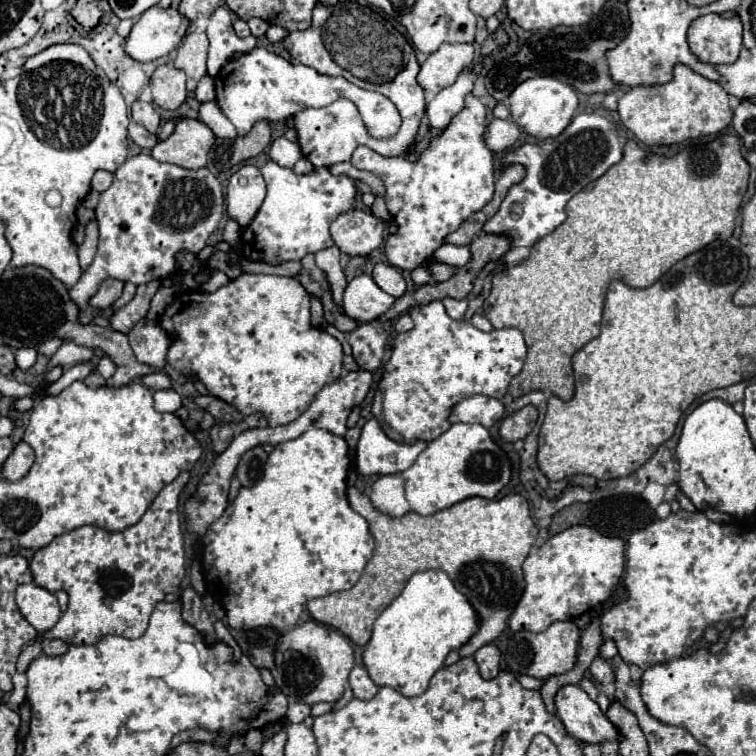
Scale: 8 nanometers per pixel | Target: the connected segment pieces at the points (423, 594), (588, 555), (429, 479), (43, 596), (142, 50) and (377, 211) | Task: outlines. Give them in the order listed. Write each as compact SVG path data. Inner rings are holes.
M425 570L411 576L403 592L381 612L373 624L371 640L363 652L363 664L377 686L391 686L403 696L419 696L427 690L431 676L443 666L445 656L451 650L459 650L469 642L469 638L479 630L479 616L475 614L471 602L453 586L443 570Z
M571 526L555 534L523 562L527 586L509 618L509 628L513 632L543 632L551 622L575 620L611 596L623 576L623 568L625 542L621 538L607 538L587 526Z
M453 424L445 434L427 444L413 466L397 474L381 476L373 484L371 502L389 516L403 516L407 512L429 516L473 496L495 500L509 482L511 460L493 442L489 430L479 424Z
M19 584L15 590L15 602L23 618L27 618L27 622L39 634L51 630L61 618L61 610L55 594L35 584Z
M153 6L139 16L125 42L125 52L139 62L149 62L167 56L179 46L189 20L177 8Z
M375 198L375 204L371 206L371 212L373 212L373 216L377 216L377 218L383 218L385 222L389 222L391 220L391 214L389 214L389 210L387 210L387 206L385 206L385 200L383 198Z

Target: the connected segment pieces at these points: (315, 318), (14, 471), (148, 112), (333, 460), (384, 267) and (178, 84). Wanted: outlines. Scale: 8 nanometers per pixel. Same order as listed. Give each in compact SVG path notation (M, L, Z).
M311 296L311 324L315 328L325 328L327 322L323 318L323 306L321 306L321 300L317 296Z
M19 442L19 444L15 446L15 450L11 452L11 456L7 458L7 462L3 464L3 468L1 468L1 478L7 480L7 482L17 482L17 480L21 480L23 476L27 476L33 460L35 460L33 450L31 450L25 442Z
M135 102L133 106L131 106L131 116L133 116L133 120L137 122L137 124L141 124L141 126L145 126L145 130L151 130L151 134L155 134L157 130L159 130L159 114L155 112L155 108L151 106L151 104L147 104L147 102Z
M317 422L299 438L281 442L269 454L265 474L255 486L239 490L223 516L203 536L203 576L207 592L225 608L231 628L273 626L287 630L297 624L305 604L333 592L349 590L361 578L375 542L369 524L347 500L349 446L343 436L323 430Z
M377 264L377 266L373 268L373 278L375 278L375 284L377 284L381 290L385 290L387 294L391 294L391 296L395 296L395 298L399 298L399 296L405 292L405 288L407 288L405 278L403 278L401 272L399 272L395 266L391 266L391 264Z
M163 64L151 74L153 102L165 110L177 110L187 98L183 70Z

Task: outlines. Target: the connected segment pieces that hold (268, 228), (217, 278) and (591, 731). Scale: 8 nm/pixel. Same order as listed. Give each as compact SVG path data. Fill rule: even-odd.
M273 160L263 164L261 174L267 182L267 196L253 222L241 234L243 256L247 260L251 258L279 266L329 248L333 244L331 234L327 234L329 222L333 222L341 212L351 210L357 194L355 180L333 176L329 168L313 168L311 174L299 176L291 168L281 168Z
M217 272L217 274L213 274L205 284L201 284L201 290L203 292L215 292L215 290L219 290L221 286L225 286L229 282L229 278L225 276L225 272Z
M563 686L555 696L555 708L561 722L565 722L565 730L575 740L585 744L619 740L617 728L607 720L607 716L581 686Z

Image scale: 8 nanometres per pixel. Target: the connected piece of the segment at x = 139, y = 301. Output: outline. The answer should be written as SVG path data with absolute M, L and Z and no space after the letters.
M157 278L157 280L151 280L151 282L143 284L143 286L139 286L135 298L131 302L127 302L123 308L119 308L111 316L111 320L109 320L111 328L115 332L127 334L139 320L144 319L149 310L150 301L157 290L161 288L163 280L165 278Z

